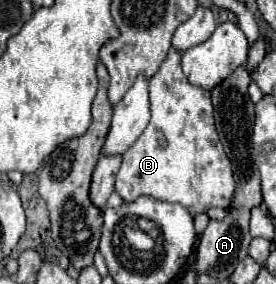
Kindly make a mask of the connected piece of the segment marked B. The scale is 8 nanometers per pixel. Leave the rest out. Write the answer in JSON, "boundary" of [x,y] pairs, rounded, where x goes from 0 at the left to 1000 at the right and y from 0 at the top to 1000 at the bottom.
{"boundary":[[[634,173],[605,187],[576,250],[540,278],[540,363],[547,426],[511,468],[511,482],[446,539],[446,574],[417,637],[417,673],[446,694],[446,708],[489,708],[511,687],[540,687],[576,708],[649,715],[699,764],[721,750],[750,750],[764,729],[830,729],[851,687],[851,630],[837,567],[779,454],[764,327],[678,285],[678,271],[656,250],[656,194]]]}

